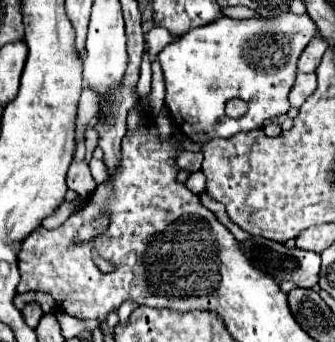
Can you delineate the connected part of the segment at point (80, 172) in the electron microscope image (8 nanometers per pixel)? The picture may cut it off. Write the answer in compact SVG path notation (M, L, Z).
M86 160L80 162L72 162L68 176L66 176L66 186L70 190L74 190L76 194L80 194L82 198L88 198L94 190L96 190L96 180L90 174L90 166Z

